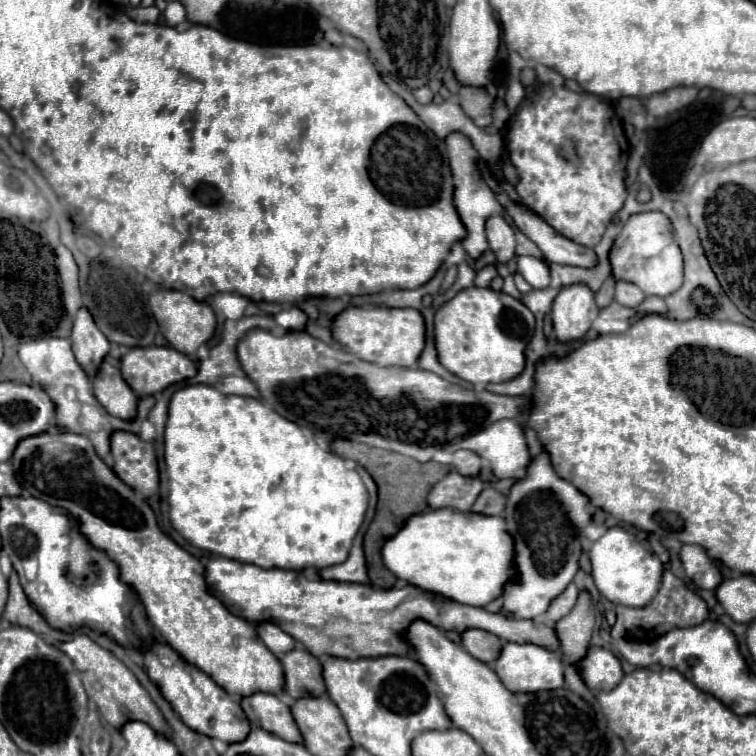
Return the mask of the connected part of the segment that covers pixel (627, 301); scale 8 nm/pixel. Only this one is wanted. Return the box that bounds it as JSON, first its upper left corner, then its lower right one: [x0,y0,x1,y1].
[615,280,645,308]

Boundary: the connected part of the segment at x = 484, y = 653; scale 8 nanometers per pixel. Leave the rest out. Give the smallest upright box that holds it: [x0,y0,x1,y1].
[461,630,505,664]

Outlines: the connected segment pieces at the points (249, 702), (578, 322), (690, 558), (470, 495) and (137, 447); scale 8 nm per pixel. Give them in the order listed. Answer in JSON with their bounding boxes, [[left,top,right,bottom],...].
[[243,694,305,744],[551,284,599,340],[681,546,723,590],[427,472,483,510],[111,432,159,492]]

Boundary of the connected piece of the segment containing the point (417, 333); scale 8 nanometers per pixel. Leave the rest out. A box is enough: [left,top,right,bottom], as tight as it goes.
[331,308,425,366]

